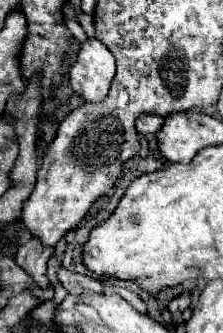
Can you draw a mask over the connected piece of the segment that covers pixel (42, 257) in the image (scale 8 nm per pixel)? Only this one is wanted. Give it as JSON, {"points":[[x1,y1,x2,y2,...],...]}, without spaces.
{"points":[[32,237,26,245,20,245,16,251,16,263,24,269,40,289,48,289,50,281,46,277,46,263,54,255,54,247,42,245,36,237]]}

